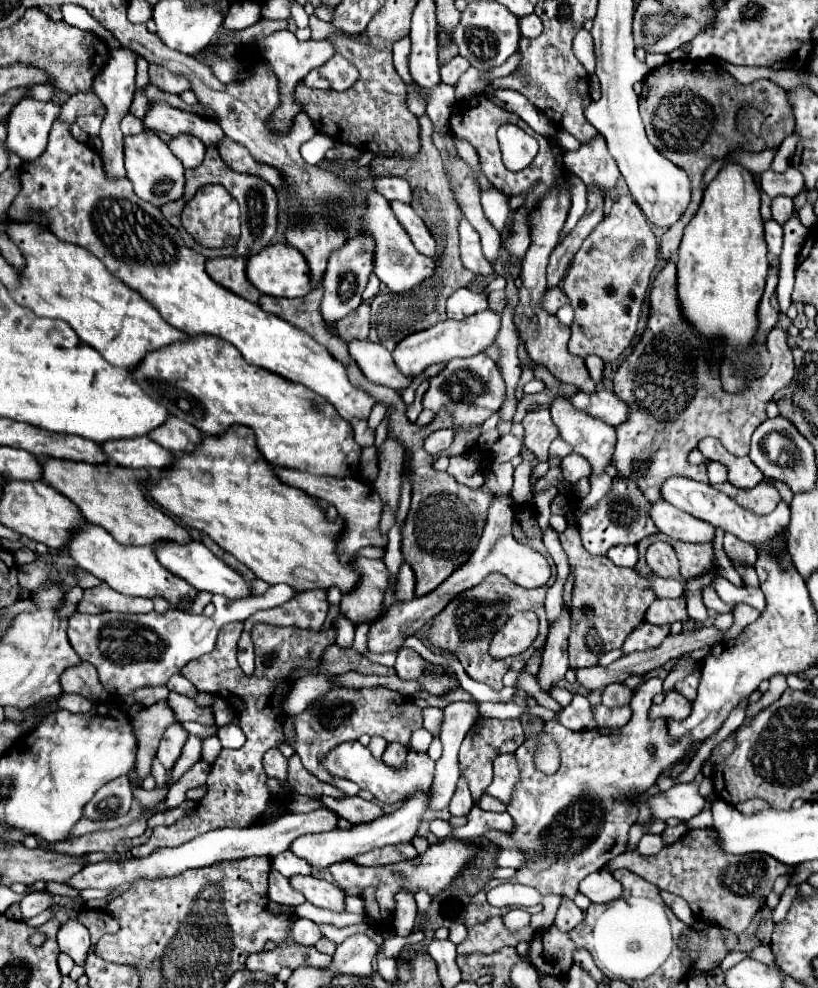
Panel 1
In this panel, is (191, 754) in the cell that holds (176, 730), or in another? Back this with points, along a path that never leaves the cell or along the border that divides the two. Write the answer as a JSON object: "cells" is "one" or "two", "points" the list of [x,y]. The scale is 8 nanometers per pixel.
{"cells":"two","points":[[169,773],[173,769],[174,764],[179,760],[179,757],[181,757],[188,734]]}

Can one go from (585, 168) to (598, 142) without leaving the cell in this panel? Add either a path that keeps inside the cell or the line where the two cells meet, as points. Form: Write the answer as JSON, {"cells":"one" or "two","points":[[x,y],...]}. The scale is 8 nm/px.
{"cells":"one","points":[[587,168]]}

